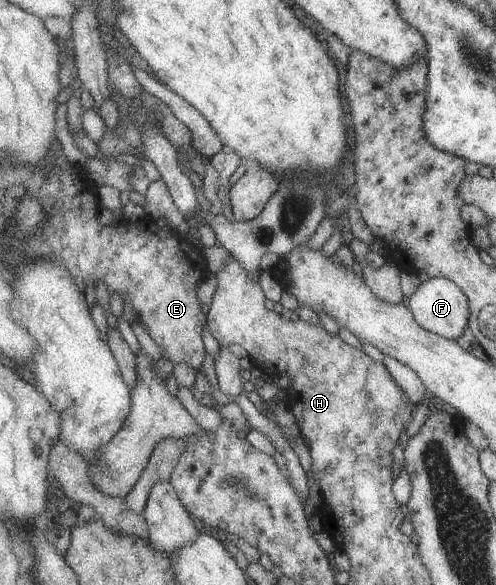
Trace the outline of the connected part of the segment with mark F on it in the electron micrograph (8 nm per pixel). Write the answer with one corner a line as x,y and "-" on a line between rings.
429,277
420,282
408,300
407,308
421,328
449,340
459,338
467,327
467,321
471,319
466,296
456,284
443,277

